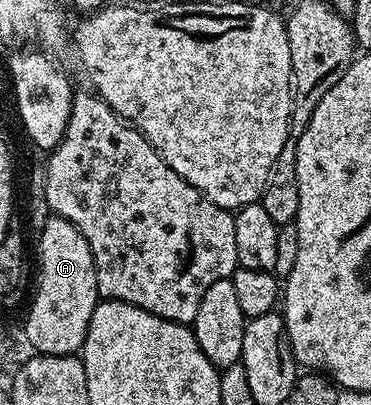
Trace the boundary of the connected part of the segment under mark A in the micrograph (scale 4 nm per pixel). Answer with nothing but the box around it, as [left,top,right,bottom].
[24,217,98,355]

